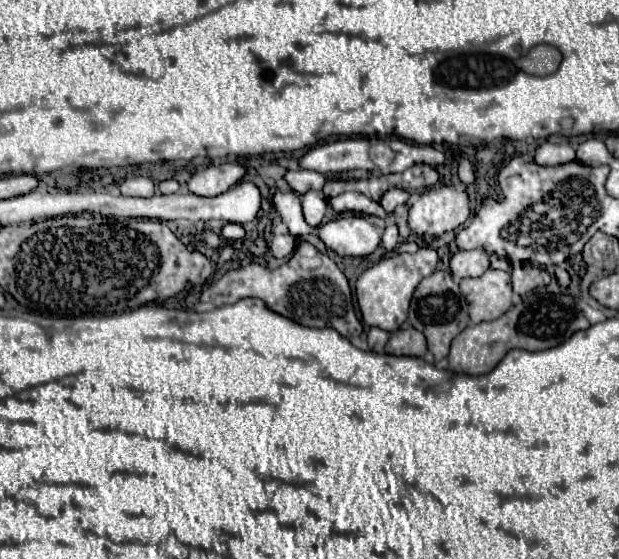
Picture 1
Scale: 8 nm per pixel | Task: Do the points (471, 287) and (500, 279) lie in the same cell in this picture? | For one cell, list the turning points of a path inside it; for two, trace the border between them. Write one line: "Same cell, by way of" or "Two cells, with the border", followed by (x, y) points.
Same cell, by way of (485, 280)

